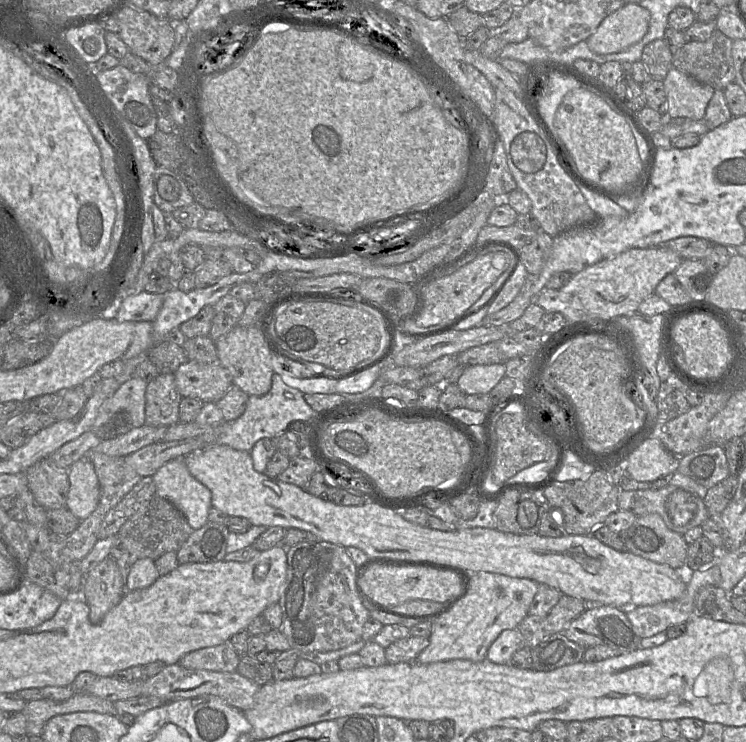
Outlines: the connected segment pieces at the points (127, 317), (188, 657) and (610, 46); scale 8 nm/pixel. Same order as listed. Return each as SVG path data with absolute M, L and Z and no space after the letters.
M142 291L125 297L115 317L118 321L153 321L159 313L164 297L162 294Z
M228 640L218 646L189 652L180 659L178 664L189 670L236 672L239 658Z
M627 3L603 19L586 40L596 54L626 50L643 39L649 29L650 12L638 3Z

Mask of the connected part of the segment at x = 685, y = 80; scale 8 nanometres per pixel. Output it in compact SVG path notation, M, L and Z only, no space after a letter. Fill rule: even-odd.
M675 67L669 70L663 83L667 98L666 117L704 119L706 108L715 91L713 87L697 82Z

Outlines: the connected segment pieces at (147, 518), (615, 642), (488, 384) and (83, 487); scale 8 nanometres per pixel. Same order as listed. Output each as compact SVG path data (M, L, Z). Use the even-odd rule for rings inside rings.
M156 494L146 506L142 506L124 523L118 532L118 541L126 550L128 564L132 566L139 559L151 558L155 561L167 552L177 552L193 531L177 508Z
M591 605L576 619L572 620L563 633L569 640L583 646L607 645L618 651L618 655L633 652L641 648L641 640L626 616L626 610L609 605Z
M505 363L467 366L457 385L466 395L489 393L505 375Z
M82 458L68 468L70 488L66 500L69 509L81 521L97 508L100 486L93 464Z

